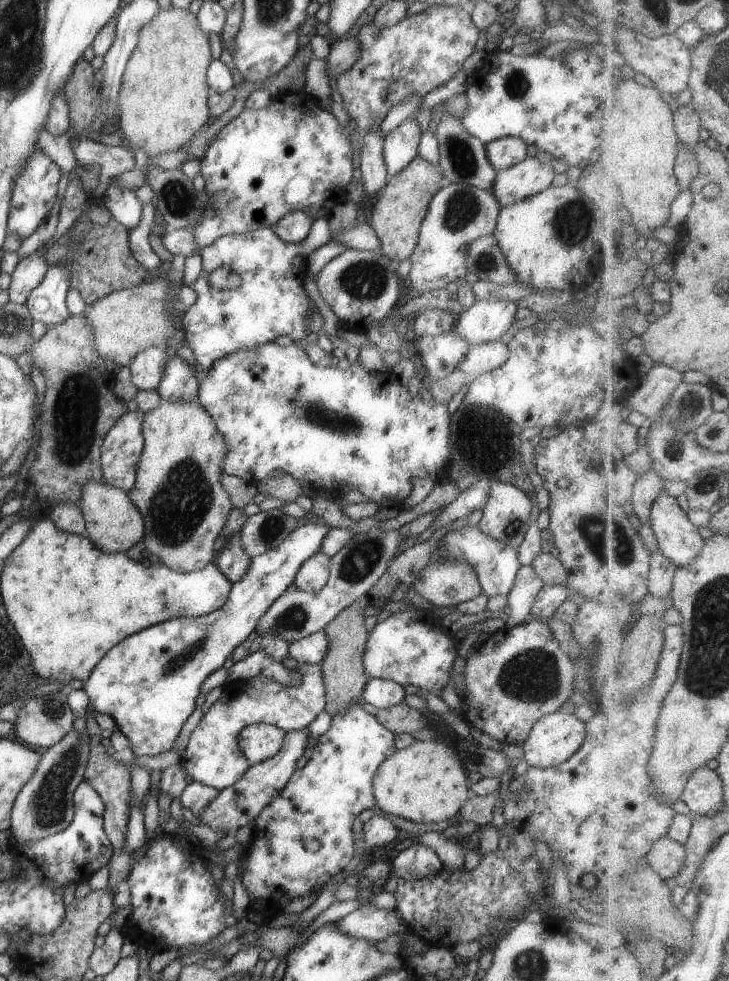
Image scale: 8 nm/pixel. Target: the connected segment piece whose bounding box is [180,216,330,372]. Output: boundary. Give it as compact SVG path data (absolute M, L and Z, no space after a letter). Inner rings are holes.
M319 216L312 221L308 235L300 243L283 242L271 227L265 227L243 234L228 234L201 247L201 270L188 285L196 292L196 301L180 320L181 334L196 366L207 372L214 360L235 351L254 349L281 334L302 345L308 334L306 315L311 306L302 281L307 273L306 258L329 240L327 220ZM221 265L238 274L240 285L236 289L218 291L207 284L207 275Z

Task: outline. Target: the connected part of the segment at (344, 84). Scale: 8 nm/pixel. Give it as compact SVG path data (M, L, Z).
M429 5L419 14L405 16L389 28L377 28L370 23L356 28L360 53L357 60L345 71L335 77L335 86L341 95L345 112L353 118L356 126L363 132L379 127L387 112L405 98L413 96L421 99L433 88L439 88L447 80L463 69L462 64L475 48L479 38L478 28L471 22L467 7Z

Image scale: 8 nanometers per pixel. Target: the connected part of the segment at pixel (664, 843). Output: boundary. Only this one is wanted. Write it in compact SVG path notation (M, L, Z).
M667 836L654 844L646 860L655 868L655 872L659 872L663 880L669 881L677 876L679 871L682 871L686 856L686 846Z

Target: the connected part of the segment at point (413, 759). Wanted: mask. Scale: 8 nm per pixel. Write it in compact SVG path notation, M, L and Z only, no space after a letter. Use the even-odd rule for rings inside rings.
M413 740L405 748L395 749L375 769L372 780L372 795L374 804L385 814L393 814L419 824L433 824L441 822L457 814L467 799L466 771L457 758L456 752L449 746L443 745L441 740L421 741Z

